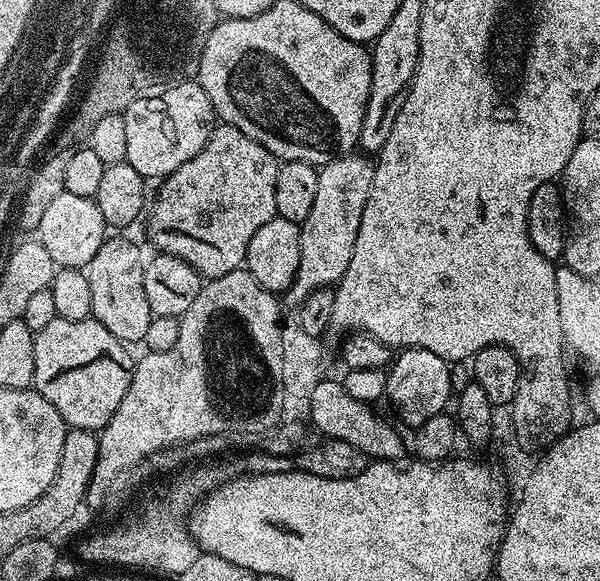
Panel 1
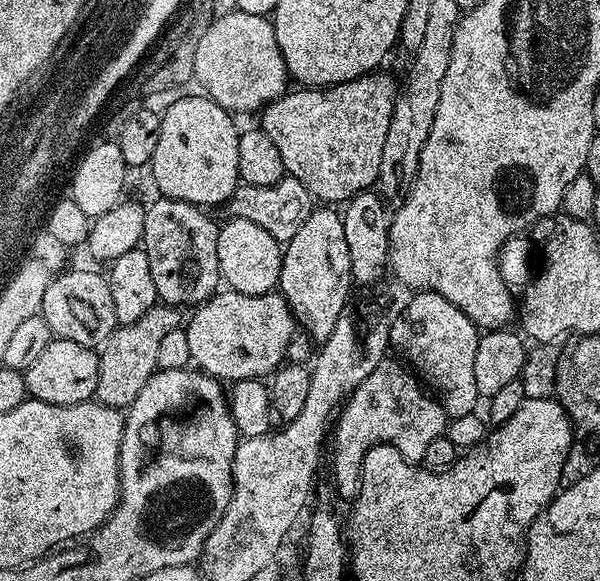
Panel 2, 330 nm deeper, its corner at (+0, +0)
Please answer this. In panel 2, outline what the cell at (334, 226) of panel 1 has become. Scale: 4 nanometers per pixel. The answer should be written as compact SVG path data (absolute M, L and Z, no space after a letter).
M220 290L193 312L196 313L186 320L186 339L190 341L192 364L221 382L271 377L285 363L288 344L298 331L290 306L275 291L251 296Z

